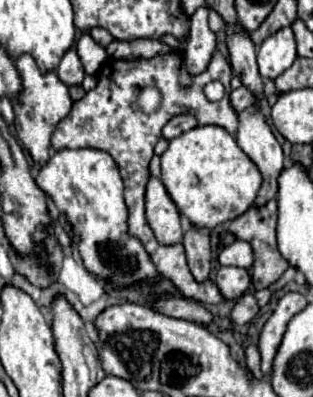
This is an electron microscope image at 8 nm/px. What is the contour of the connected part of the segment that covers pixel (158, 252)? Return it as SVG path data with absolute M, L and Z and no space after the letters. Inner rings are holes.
M220 52L214 54L214 58L206 70L206 76L202 74L200 80L192 78L186 72L182 54L168 54L168 56L156 56L152 60L134 60L134 62L112 58L98 72L98 86L94 90L86 92L86 96L72 106L70 114L64 120L60 120L60 124L56 126L56 130L52 134L50 148L54 152L64 150L64 148L96 148L96 150L108 152L116 160L122 180L124 180L124 198L126 198L126 206L130 212L130 218L128 218L130 234L144 242L156 268L168 280L172 280L184 296L192 296L192 298L204 300L208 304L218 304L222 298L222 292L210 280L204 282L204 286L200 286L192 278L188 264L186 264L182 242L178 242L174 246L162 246L154 238L154 232L144 216L144 186L150 178L148 162L154 156L154 146L160 140L160 132L170 118L178 116L178 114L192 114L200 126L214 124L214 126L222 126L230 134L236 134L238 114L232 110L228 96L224 96L220 102L210 102L204 96L204 86L212 80L220 80L224 84L226 92L228 94L232 92L232 88L230 88L232 68ZM146 86L156 86L162 92L162 104L160 104L158 112L154 112L154 114L144 114L136 106L136 98L138 98L140 90Z

